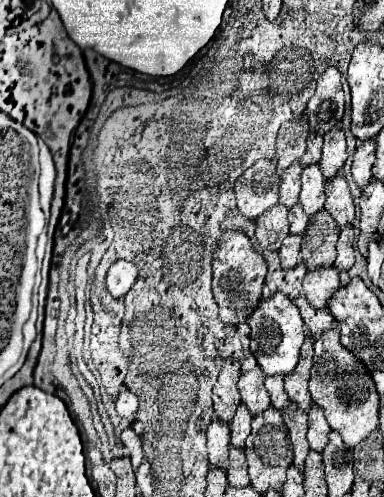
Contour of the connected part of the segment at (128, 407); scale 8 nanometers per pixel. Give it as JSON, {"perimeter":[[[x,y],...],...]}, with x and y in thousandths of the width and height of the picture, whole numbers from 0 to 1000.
{"perimeter":[[[328,779],[313,783],[313,795],[302,803],[302,827],[313,839],[339,839],[359,823],[359,803],[349,791],[339,791]]]}

